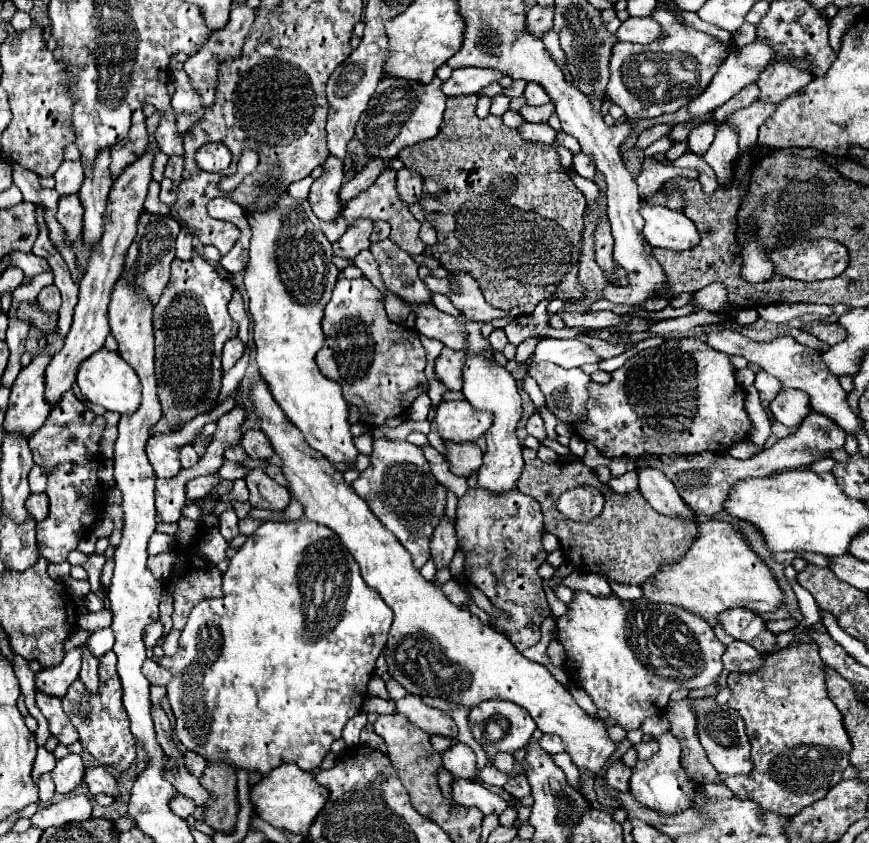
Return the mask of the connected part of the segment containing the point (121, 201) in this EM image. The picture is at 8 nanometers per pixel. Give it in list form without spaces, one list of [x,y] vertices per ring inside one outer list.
[[[148,146],[144,156],[140,156],[128,170],[122,172],[118,182],[114,182],[110,200],[108,200],[108,214],[104,220],[104,234],[100,242],[96,244],[96,250],[90,256],[88,268],[80,280],[80,296],[74,310],[74,322],[70,332],[66,334],[62,350],[52,358],[52,362],[46,368],[46,392],[48,402],[56,404],[56,400],[62,396],[62,392],[70,390],[70,386],[76,382],[76,372],[80,364],[90,358],[94,352],[98,352],[110,334],[108,326],[108,302],[112,284],[116,282],[116,276],[122,272],[122,264],[126,258],[126,250],[130,242],[136,236],[136,220],[144,210],[144,200],[148,194],[148,184],[152,182],[152,162],[158,152],[158,146]]]

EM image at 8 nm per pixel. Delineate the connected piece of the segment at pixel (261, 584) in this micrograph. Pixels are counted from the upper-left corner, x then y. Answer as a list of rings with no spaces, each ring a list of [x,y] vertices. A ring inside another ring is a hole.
[[[266,520],[258,526],[258,530],[248,536],[246,544],[236,552],[230,560],[230,566],[224,574],[224,596],[216,600],[204,600],[188,616],[188,622],[180,636],[180,646],[176,656],[160,658],[158,662],[174,674],[172,684],[168,684],[168,700],[172,704],[176,716],[176,736],[178,740],[198,754],[202,754],[208,762],[226,762],[244,770],[260,770],[264,776],[282,764],[298,764],[302,770],[310,770],[320,766],[322,758],[330,750],[334,740],[342,738],[342,728],[346,722],[362,710],[364,700],[368,698],[366,686],[374,674],[376,658],[382,654],[386,646],[386,636],[394,614],[390,606],[380,598],[376,590],[372,590],[360,576],[360,568],[352,554],[344,548],[340,538],[326,526],[320,526],[310,520],[300,522],[272,522]]]

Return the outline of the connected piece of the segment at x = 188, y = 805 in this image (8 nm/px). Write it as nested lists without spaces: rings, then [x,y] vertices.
[[[176,794],[176,800],[172,800],[172,812],[176,812],[176,816],[180,818],[190,818],[196,810],[196,804],[192,804],[192,800],[188,800],[182,794]]]

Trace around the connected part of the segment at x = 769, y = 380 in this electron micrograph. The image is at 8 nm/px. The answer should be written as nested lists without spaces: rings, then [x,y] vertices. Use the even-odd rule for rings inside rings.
[[[756,374],[756,382],[754,382],[756,390],[760,392],[760,400],[764,404],[764,408],[768,410],[768,404],[770,400],[776,396],[776,392],[782,388],[780,380],[776,380],[774,376],[768,376],[768,374]]]

